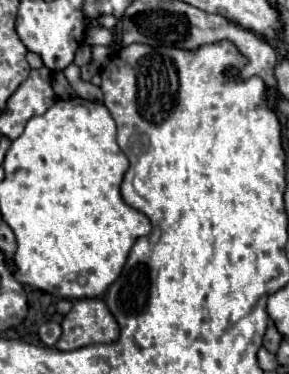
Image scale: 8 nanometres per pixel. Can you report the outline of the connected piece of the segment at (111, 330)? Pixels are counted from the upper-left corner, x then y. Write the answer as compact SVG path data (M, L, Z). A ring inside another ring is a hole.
M77 299L61 327L63 333L55 345L61 351L73 351L93 343L109 343L119 337L119 325L103 299Z

